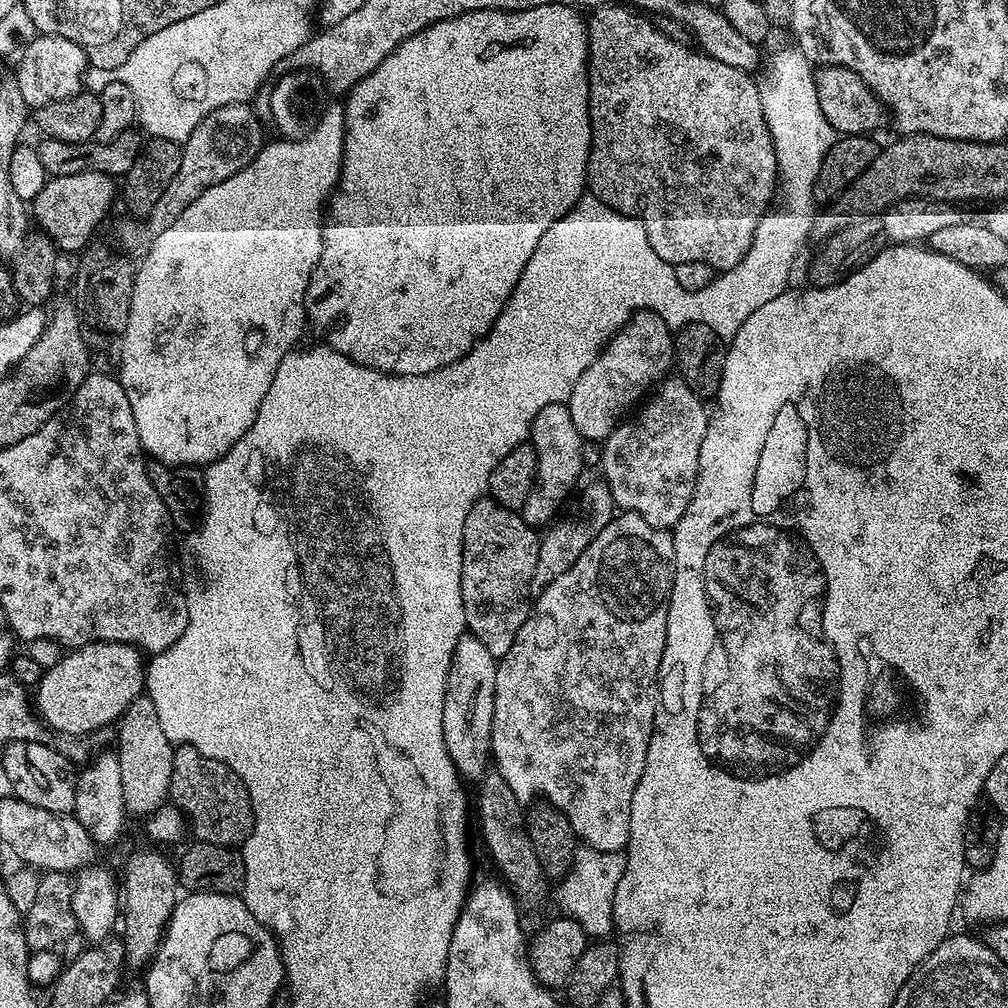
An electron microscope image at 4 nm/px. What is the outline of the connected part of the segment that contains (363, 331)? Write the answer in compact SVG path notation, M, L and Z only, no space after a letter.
M549 2L549 3L548 3L548 4L547 4L547 5L546 5L546 6L538 6L538 7L537 7L537 8L527 8L527 9L526 9L526 10L522 10L522 11L521 11L521 12L499 12L499 11L498 11L498 10L474 10L474 11L473 11L473 12L463 12L463 13L462 13L462 14L461 14L461 16L455 16L455 17L454 17L454 18L446 18L446 19L445 19L445 20L439 20L439 21L438 21L438 22L434 22L434 23L433 23L433 24L432 24L432 25L430 25L430 27L428 27L428 28L424 28L424 29L422 29L422 31L420 31L420 32L419 32L419 33L418 33L418 34L414 34L414 35L413 35L413 36L411 36L411 37L410 37L410 38L406 38L406 39L405 39L405 40L403 40L403 41L402 41L402 43L400 43L400 44L399 44L399 45L398 45L398 46L397 46L397 48L395 48L395 50L394 50L394 51L392 51L392 53L390 53L390 54L389 54L389 55L388 55L388 56L387 56L387 58L385 58L385 59L384 59L384 60L383 60L383 61L382 61L382 63L380 63L380 65L379 65L379 66L378 66L378 67L376 67L376 69L375 69L375 70L373 70L373 72L371 72L371 74L370 74L370 75L369 75L369 76L367 76L367 77L366 77L366 78L362 78L362 79L361 79L361 80L359 80L359 82L358 82L358 83L356 83L356 84L355 84L355 86L353 86L353 88L352 88L352 91L351 91L351 92L349 92L349 93L347 93L347 96L346 96L346 99L345 99L345 100L344 100L344 101L343 101L343 106L344 106L344 157L343 157L343 158L342 158L342 166L341 166L341 167L340 167L340 180L339 180L339 181L338 181L338 183L337 183L337 184L336 184L336 186L335 186L335 189L334 189L334 191L333 191L333 193L332 193L332 195L331 195L331 197L330 197L330 199L329 199L329 201L328 201L328 203L327 203L327 205L326 205L326 219L325 219L325 222L324 222L324 233L323 233L323 234L322 234L322 254L321 254L321 255L320 255L320 257L319 257L319 258L318 258L318 266L317 266L317 267L316 267L316 269L315 269L315 270L314 270L314 274L313 274L313 275L312 275L312 277L311 277L311 278L310 278L310 286L309 286L309 287L308 287L308 289L307 289L307 290L306 290L306 298L305 298L305 299L304 299L304 310L305 310L305 313L306 313L306 320L307 320L307 323L308 323L308 324L309 324L309 325L310 325L310 328L311 328L311 331L312 331L312 328L313 328L313 330L314 330L314 331L316 331L316 332L320 332L320 337L319 337L319 339L320 339L320 340L321 340L321 341L323 341L323 343L325 343L325 344L327 344L327 345L328 345L328 347L330 347L330 348L333 348L333 349L334 349L334 350L338 350L338 354L346 354L346 358L350 358L350 359L351 359L351 360L352 360L352 361L354 361L354 363L356 363L356 364L361 364L361 365L362 365L362 366L366 366L366 367L367 367L367 368L373 368L373 369L374 369L374 370L378 370L378 371L379 371L379 372L386 372L386 373L388 373L388 375L389 375L389 376L425 376L425 375L426 375L426 374L430 374L430 373L431 373L431 372L439 372L439 371L440 371L440 369L442 369L442 368L448 368L448 367L450 367L450 365L451 365L451 364L453 364L453 363L454 363L454 362L458 362L458 361L459 361L459 360L461 360L461 359L462 359L462 358L463 358L463 357L464 357L464 355L466 355L466 353L467 353L467 352L469 352L469 351L470 351L470 350L471 350L471 348L473 348L473 346L474 346L474 345L475 345L475 344L476 344L476 341L477 341L477 340L479 340L479 339L480 339L480 337L481 337L481 336L485 336L485 334L487 334L487 333L488 333L488 331L490 331L490 330L491 330L491 328L492 328L492 327L493 327L493 326L494 326L494 322L495 322L495 321L496 321L496 319L497 319L497 318L498 318L498 314L502 314L502 310L503 310L503 309L504 309L504 308L505 308L505 307L506 307L506 306L507 306L507 304L508 304L508 299L509 299L509 298L510 298L510 294L511 294L511 293L512 293L512 291L513 291L513 290L514 290L514 286L518 286L518 278L522 278L522 270L523 270L523 269L524 269L524 267L525 267L525 266L526 266L526 262L530 262L530 254L534 254L534 246L538 246L538 241L540 241L540 240L541 240L541 239L542 239L542 234L546 234L546 230L547 230L547 229L548 229L548 228L549 228L549 226L551 226L551 224L553 224L553 223L554 223L554 222L558 222L558 218L562 218L562 217L563 217L563 216L564 216L564 215L565 215L565 214L566 214L566 213L568 213L568 211L570 211L570 210L571 210L571 209L572 209L572 207L573 207L573 206L574 206L574 205L576 205L576 204L577 204L577 203L578 203L578 201L579 201L579 200L581 200L581 199L582 199L582 197L583 197L583 196L584 196L584 195L585 195L585 192L586 192L586 185L587 185L587 183L588 183L588 151L589 151L589 150L590 150L590 146L591 146L591 145L592 145L592 127L591 127L591 126L590 126L590 118L589 118L589 117L588 117L588 26L587 26L587 23L586 23L586 20L585 20L585 17L584 17L584 16L583 16L583 15L581 15L581 13L580 13L580 12L579 12L579 11L577 11L577 9L574 9L574 8L568 8L568 7L567 7L567 6L566 6L566 5L565 5L565 4L564 4L564 3L562 3L562 2Z

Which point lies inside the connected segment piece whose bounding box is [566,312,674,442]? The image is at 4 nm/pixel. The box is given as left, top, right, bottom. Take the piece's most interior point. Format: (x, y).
(640, 354)

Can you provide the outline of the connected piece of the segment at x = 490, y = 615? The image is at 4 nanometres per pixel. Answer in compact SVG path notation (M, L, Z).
M485 498L474 502L466 514L466 526L462 526L462 606L466 610L467 631L490 650L490 654L499 662L514 646L514 638L518 638L518 630L522 630L522 622L526 622L530 611L530 597L534 589L534 566L538 566L538 546L540 536L537 529L531 528L519 512L511 512L498 501Z

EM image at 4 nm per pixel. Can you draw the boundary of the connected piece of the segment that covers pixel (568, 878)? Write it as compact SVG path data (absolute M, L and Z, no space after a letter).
M587 846L576 849L570 870L554 888L559 911L576 920L590 938L608 938L614 932L614 890L618 890L618 878L626 870L624 852L603 852Z

